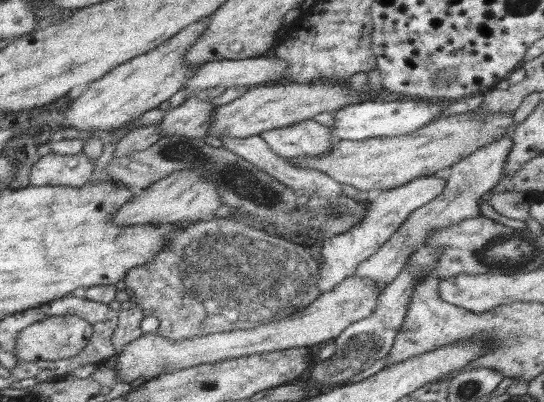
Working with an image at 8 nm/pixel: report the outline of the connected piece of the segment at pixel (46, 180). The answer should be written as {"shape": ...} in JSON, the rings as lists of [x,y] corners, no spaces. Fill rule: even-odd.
{"shape":[[[83,151],[70,155],[45,154],[31,167],[30,183],[33,186],[69,185],[79,188],[91,180],[95,165],[96,160],[94,163]]]}

